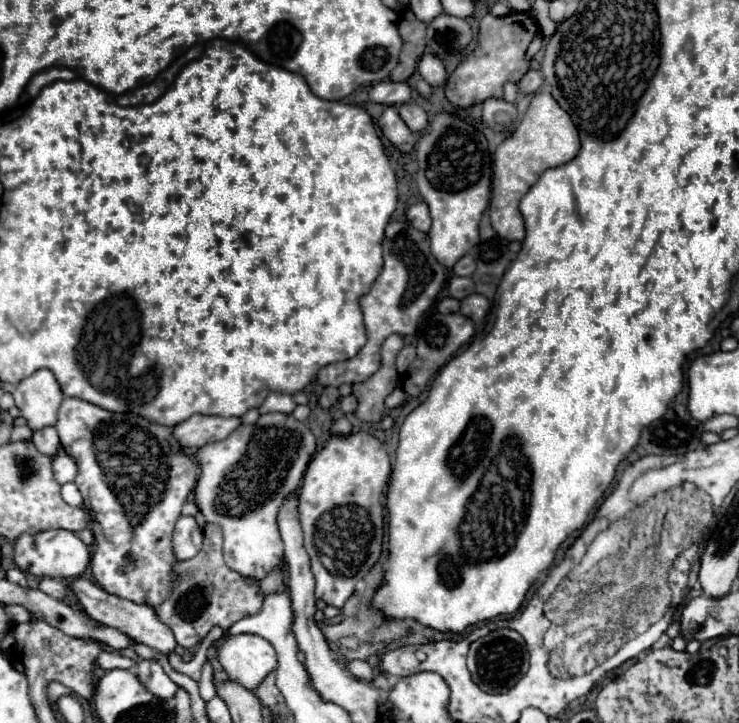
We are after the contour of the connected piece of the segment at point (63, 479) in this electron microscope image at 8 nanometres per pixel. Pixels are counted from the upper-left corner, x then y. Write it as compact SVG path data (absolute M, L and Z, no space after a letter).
M61 449L55 457L53 457L53 473L55 479L63 485L63 483L71 483L77 475L77 465L75 461Z

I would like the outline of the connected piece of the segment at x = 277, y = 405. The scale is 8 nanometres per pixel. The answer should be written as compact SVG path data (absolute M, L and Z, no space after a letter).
M269 393L265 403L259 407L259 413L291 413L295 409L295 401L287 393Z

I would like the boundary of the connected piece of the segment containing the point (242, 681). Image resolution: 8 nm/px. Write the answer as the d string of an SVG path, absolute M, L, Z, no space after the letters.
M259 635L225 637L217 661L231 681L249 691L255 691L255 687L259 687L259 683L277 667L275 649Z

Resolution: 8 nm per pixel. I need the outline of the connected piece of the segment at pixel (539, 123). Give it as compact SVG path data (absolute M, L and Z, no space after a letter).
M537 93L531 99L531 105L515 129L515 133L497 147L495 151L495 169L493 169L493 201L495 209L491 213L493 227L501 237L511 241L523 241L525 225L519 213L521 197L531 189L531 185L539 179L543 171L549 167L559 167L569 163L579 153L579 133L571 121L571 117L559 107L559 103L549 93Z

